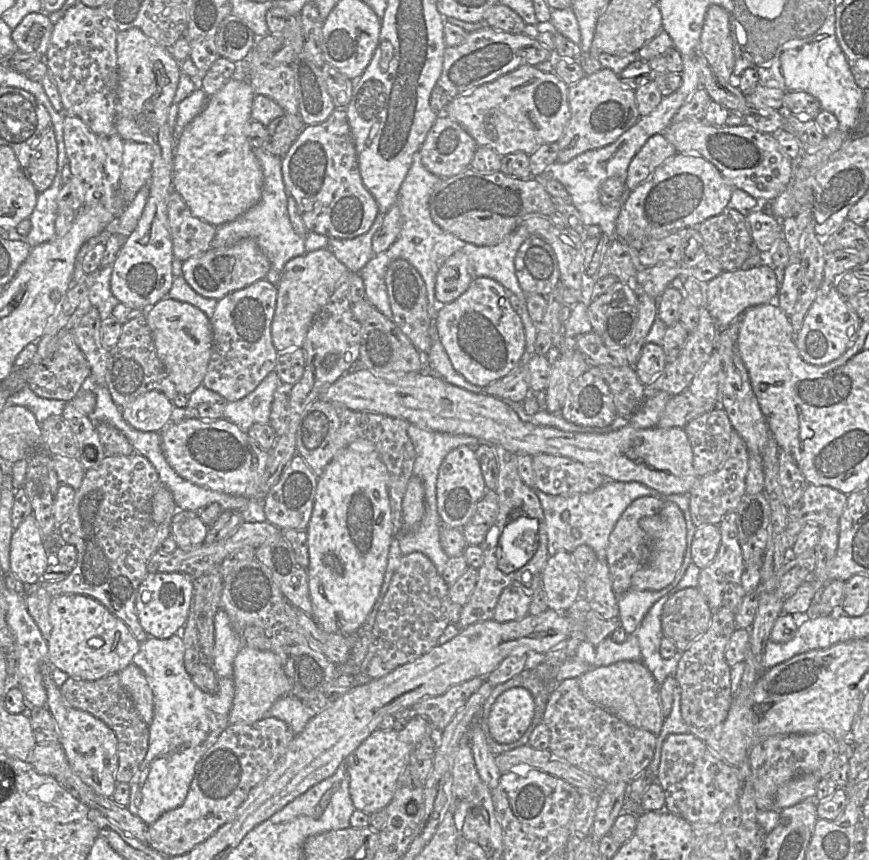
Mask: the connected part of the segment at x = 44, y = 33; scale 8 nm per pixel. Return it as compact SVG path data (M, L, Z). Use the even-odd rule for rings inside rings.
M28 14L12 29L11 36L17 51L34 54L43 60L50 44L53 27L54 21L47 14Z

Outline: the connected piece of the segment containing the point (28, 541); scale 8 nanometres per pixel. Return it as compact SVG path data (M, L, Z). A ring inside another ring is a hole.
M33 515L13 532L10 545L10 571L24 584L39 581L50 564L44 537Z

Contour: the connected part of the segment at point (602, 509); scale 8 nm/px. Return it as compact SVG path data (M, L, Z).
M606 480L598 489L590 493L572 493L552 495L533 489L538 496L543 512L548 549L552 555L555 552L572 553L578 546L591 547L599 560L606 560L606 549L609 536L625 509L637 498L643 496L659 497L664 502L671 501L682 510L687 526L687 545L691 546L697 526L693 523L689 503L689 494L662 495L657 490L638 482L620 482Z

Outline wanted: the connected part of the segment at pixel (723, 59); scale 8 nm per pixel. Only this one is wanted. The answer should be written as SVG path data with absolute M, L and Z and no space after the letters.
M711 5L702 26L699 49L720 80L734 80L735 56L727 11Z

